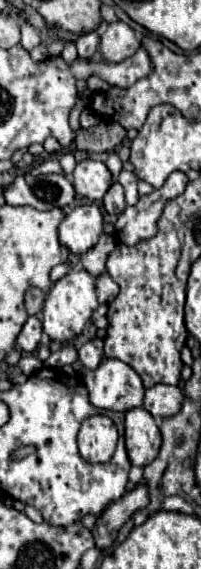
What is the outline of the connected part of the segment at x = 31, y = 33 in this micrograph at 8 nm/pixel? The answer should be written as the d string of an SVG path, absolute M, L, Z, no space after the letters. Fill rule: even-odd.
M22 22L22 46L26 46L26 50L32 50L32 48L36 48L38 44L40 44L40 34L38 34L38 30L30 24L30 22Z

